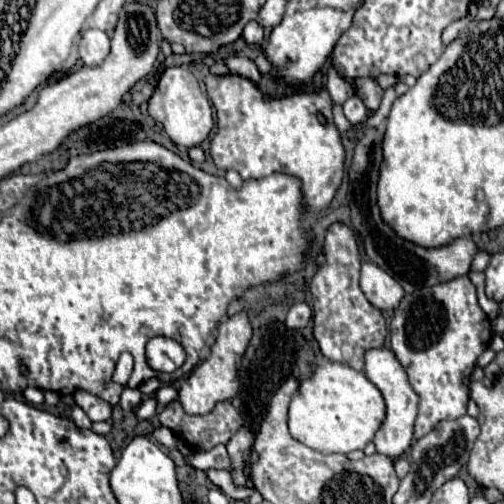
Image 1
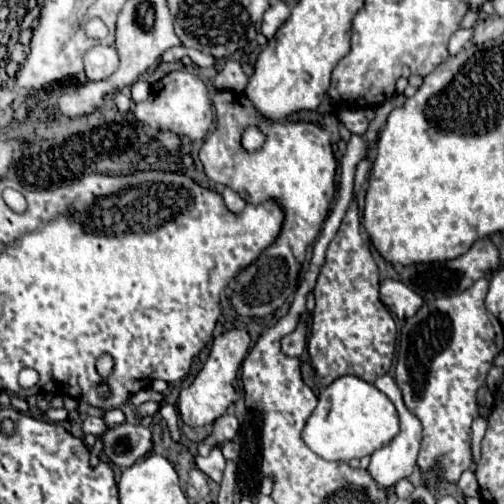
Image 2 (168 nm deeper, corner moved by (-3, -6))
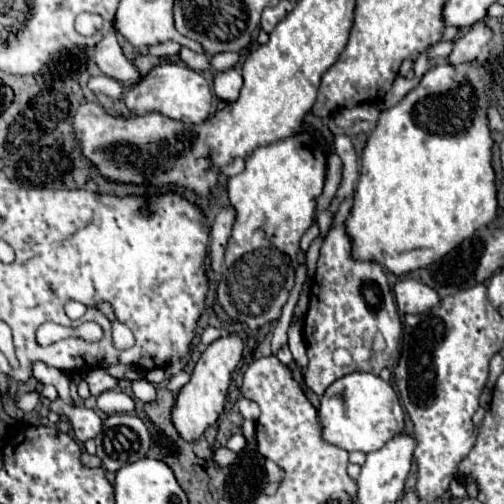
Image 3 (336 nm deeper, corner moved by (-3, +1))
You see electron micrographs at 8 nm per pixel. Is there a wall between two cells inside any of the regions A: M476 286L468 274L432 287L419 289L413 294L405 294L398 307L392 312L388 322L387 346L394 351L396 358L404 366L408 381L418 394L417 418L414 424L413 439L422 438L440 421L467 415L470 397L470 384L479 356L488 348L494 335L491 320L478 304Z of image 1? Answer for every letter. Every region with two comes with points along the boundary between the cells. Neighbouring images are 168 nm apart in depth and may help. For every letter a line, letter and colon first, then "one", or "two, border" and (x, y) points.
A: one

